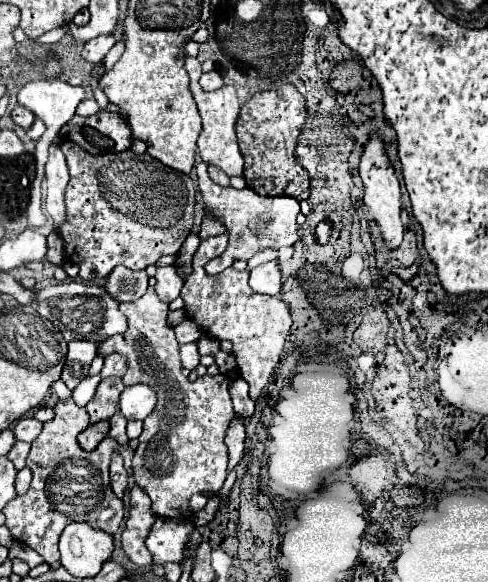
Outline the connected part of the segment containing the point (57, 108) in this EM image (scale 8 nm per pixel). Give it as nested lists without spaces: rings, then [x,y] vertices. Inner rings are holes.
[[[29,81],[27,85],[23,85],[21,87],[21,91],[17,93],[17,103],[19,105],[23,105],[23,107],[27,107],[29,111],[33,111],[45,125],[47,125],[47,133],[37,141],[36,145],[36,175],[33,183],[31,183],[31,194],[30,194],[30,202],[27,207],[27,211],[29,211],[29,221],[33,221],[30,226],[38,225],[37,223],[45,222],[44,217],[38,214],[31,214],[30,209],[33,208],[42,208],[41,202],[41,184],[44,178],[44,167],[47,162],[47,153],[49,153],[49,147],[51,147],[51,141],[55,141],[55,137],[59,135],[59,131],[61,131],[61,127],[63,125],[67,125],[71,119],[73,119],[73,115],[75,115],[75,109],[77,109],[77,105],[81,103],[81,99],[83,99],[83,87],[73,87],[73,85],[69,85],[69,83],[65,83],[65,81]]]

